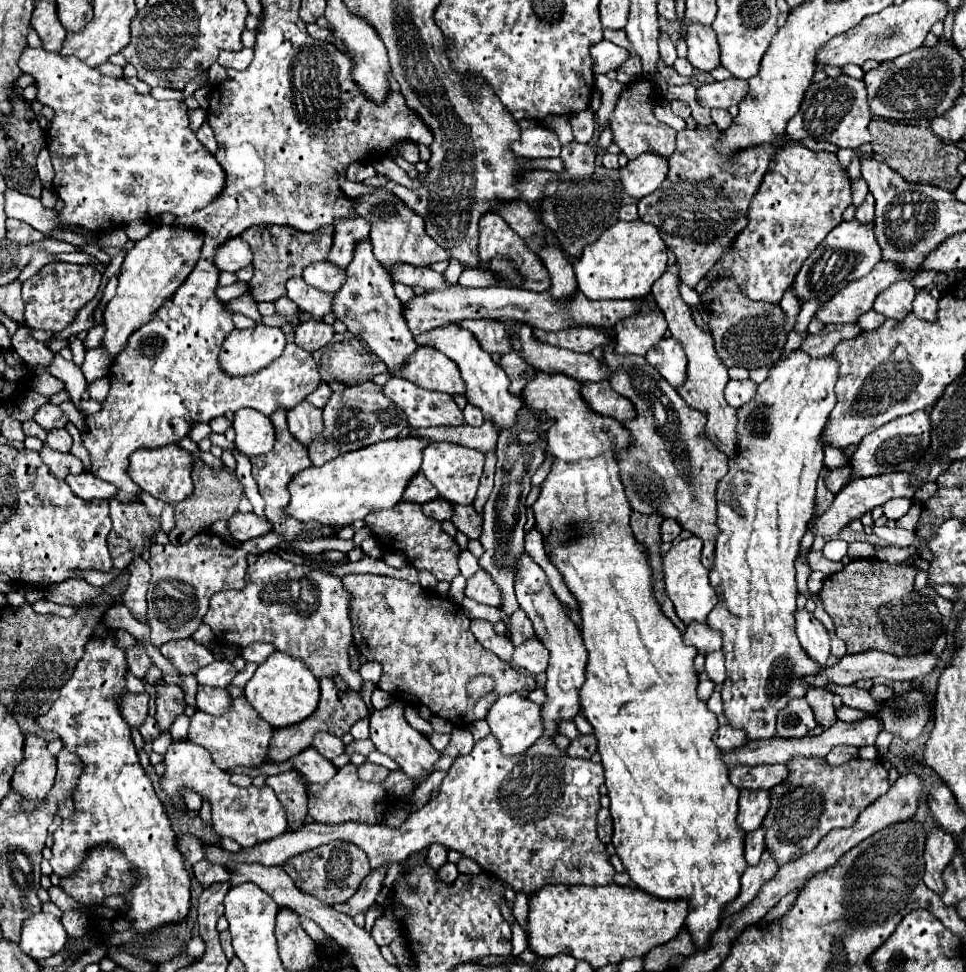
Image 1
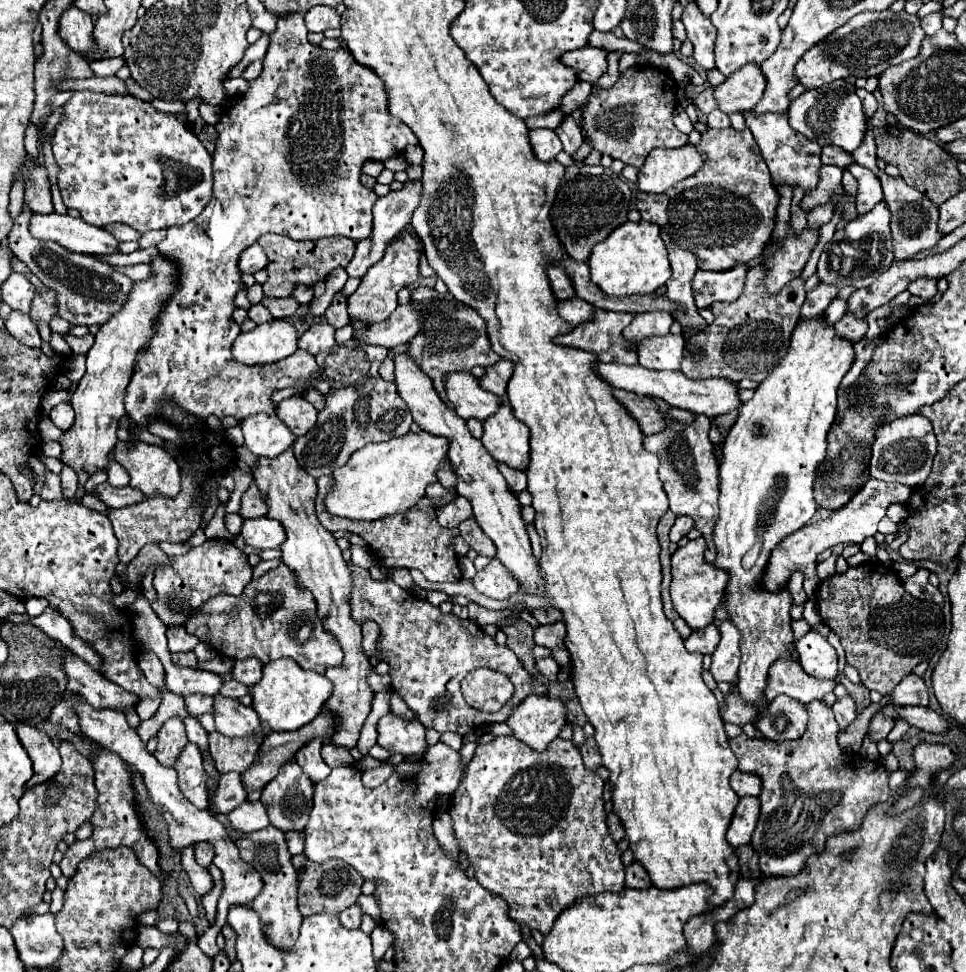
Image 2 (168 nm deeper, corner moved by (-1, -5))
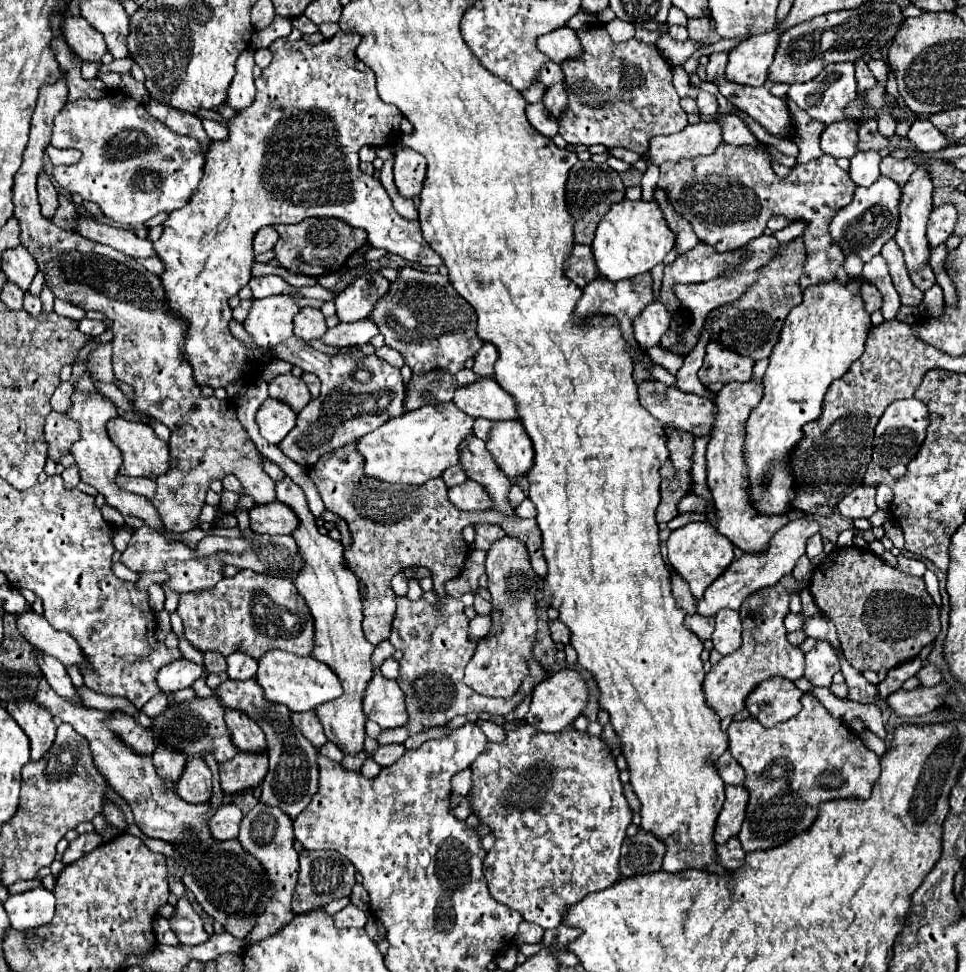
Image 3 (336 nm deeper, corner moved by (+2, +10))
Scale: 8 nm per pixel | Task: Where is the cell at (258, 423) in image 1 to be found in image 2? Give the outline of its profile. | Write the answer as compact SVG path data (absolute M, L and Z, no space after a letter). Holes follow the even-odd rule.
M254 414L244 418L240 424L246 438L244 446L256 456L274 458L284 450L288 450L296 440L296 436L276 414L274 416Z

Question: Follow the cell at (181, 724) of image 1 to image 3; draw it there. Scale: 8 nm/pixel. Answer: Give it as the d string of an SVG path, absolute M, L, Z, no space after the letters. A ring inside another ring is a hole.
M191 755L185 763L185 771L177 781L177 793L187 803L207 803L211 791L211 771L203 757Z

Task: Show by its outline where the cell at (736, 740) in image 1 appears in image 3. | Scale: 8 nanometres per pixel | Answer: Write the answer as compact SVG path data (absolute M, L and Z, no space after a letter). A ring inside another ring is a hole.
M805 693L801 698L801 704L802 709L795 717L777 723L769 729L765 729L753 717L747 717L743 721L733 721L727 729L729 751L741 763L747 775L743 783L743 787L749 791L747 817L743 821L741 833L737 835L747 853L779 847L787 843L791 837L807 831L815 823L819 815L819 803L823 801L869 799L871 789L881 775L881 767L879 767L881 759L871 749L867 749L863 741L857 735L853 735L839 719L833 719L833 715L821 705L821 701L815 695Z

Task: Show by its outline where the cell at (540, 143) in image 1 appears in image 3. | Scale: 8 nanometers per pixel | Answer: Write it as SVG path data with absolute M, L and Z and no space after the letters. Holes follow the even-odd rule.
M535 103L535 105L527 105L527 119L529 123L545 137L555 137L559 131L559 123L555 121L555 117L551 117L551 113L547 113L543 103Z

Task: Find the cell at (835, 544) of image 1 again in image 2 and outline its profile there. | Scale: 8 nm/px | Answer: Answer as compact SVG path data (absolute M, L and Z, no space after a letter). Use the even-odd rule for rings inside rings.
M832 554L828 560L818 562L816 572L818 572L818 578L820 578L820 580L824 580L826 576L832 576L832 574L836 572L836 570L834 570L834 562L836 562L836 554Z

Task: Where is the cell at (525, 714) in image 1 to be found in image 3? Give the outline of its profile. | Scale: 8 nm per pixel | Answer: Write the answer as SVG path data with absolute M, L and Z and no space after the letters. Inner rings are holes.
M561 669L555 675L541 681L533 689L531 707L529 707L525 721L539 731L553 731L555 733L559 729L565 729L567 725L571 725L573 719L583 713L585 703L587 703L587 687L585 687L585 681L581 679L581 675L571 669Z

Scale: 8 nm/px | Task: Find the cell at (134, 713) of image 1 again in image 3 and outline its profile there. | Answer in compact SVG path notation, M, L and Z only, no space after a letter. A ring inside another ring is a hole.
M33 611L23 613L17 617L17 627L29 643L33 643L45 655L51 655L57 661L61 661L65 667L79 667L87 663L87 657L79 649L77 641L69 633L55 631L43 615L37 615Z

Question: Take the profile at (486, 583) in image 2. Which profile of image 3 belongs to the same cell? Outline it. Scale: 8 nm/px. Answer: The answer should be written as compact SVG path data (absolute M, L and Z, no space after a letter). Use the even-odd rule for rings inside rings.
M503 537L491 545L485 559L485 573L489 577L489 593L493 603L493 627L485 639L479 641L475 655L465 667L465 685L485 697L511 697L527 675L527 659L537 633L535 603L541 589L541 579L529 565L527 549L513 537Z

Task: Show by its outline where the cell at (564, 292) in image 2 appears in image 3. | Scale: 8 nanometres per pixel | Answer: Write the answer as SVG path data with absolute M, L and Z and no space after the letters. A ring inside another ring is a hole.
M573 245L571 255L565 261L565 277L571 279L579 289L583 289L589 281L597 277L597 269L593 269L593 253L589 245Z

